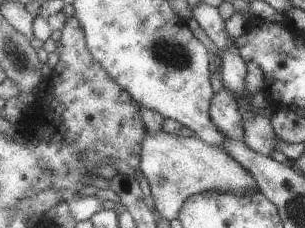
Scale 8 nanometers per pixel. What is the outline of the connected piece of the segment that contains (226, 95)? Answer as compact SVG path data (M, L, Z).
M221 89L213 95L210 106L210 119L217 129L231 140L241 140L243 136L240 107L229 89Z

